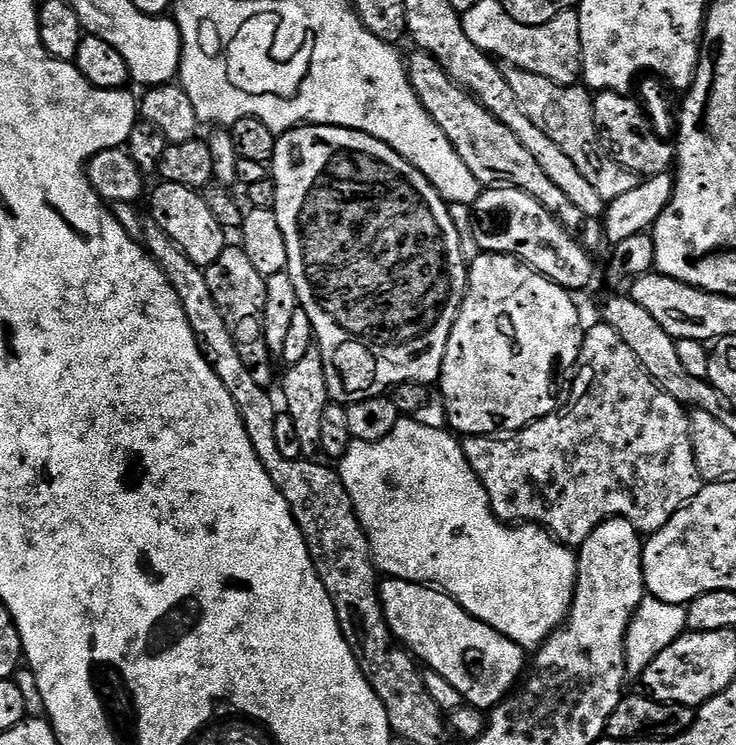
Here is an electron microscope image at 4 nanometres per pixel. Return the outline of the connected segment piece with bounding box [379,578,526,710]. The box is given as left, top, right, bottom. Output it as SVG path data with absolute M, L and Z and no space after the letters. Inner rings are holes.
M391 578L381 579L379 586L380 605L393 637L403 642L417 661L425 660L431 671L442 674L465 702L491 710L517 687L526 672L526 652L513 640L474 618L457 600L435 586Z

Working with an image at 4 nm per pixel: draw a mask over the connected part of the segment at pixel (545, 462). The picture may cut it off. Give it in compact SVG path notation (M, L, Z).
M597 322L593 328L589 327L584 334L584 341L580 347L580 358L578 367L575 369L574 377L576 381L572 384L572 393L568 396L568 404L561 403L556 411L548 416L543 416L540 420L535 420L526 428L520 431L505 435L503 438L495 436L470 436L463 441L466 462L478 474L486 494L490 498L492 513L505 524L515 525L517 522L527 522L529 524L539 524L542 528L547 528L561 544L569 546L579 546L590 538L590 534L599 524L607 520L629 520L631 524L641 532L641 534L651 534L660 532L662 526L670 522L678 514L678 510L685 508L692 499L700 492L702 481L698 474L698 466L694 462L694 450L692 449L692 422L689 409L680 404L670 394L662 391L657 384L652 381L650 374L638 362L634 350L614 334L614 330L603 322Z

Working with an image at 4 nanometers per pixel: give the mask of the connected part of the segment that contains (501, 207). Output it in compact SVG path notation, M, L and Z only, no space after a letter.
M507 186L485 187L472 208L472 229L481 253L493 252L503 256L516 256L536 272L542 273L555 284L561 284L569 290L584 288L592 280L593 257L588 249L583 248L576 241L576 237L564 229L564 225L550 214L550 210L546 210L546 206L542 206L542 202L538 202L533 196L522 190Z

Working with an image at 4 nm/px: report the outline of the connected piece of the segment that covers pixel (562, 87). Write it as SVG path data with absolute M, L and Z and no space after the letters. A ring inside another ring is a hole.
M511 66L504 68L506 82L510 82L510 90L514 90L514 98L518 98L518 106L554 142L559 148L570 157L570 162L578 166L578 171L594 186L594 190L606 202L622 198L622 194L634 190L638 186L641 177L635 172L626 170L620 163L604 151L600 142L600 132L596 128L594 118L594 96L589 89L576 84L559 84L550 82L550 78L542 78L538 74L530 74L521 68Z

